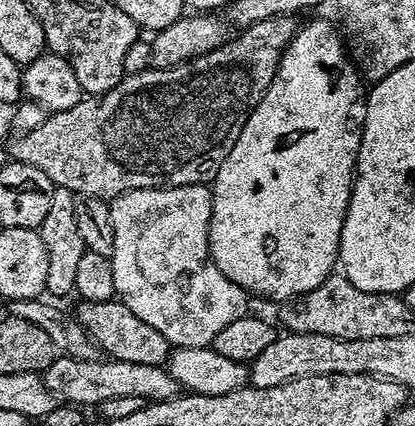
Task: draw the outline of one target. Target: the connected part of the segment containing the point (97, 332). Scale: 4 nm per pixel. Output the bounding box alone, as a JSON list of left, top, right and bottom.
[73,298,169,366]

